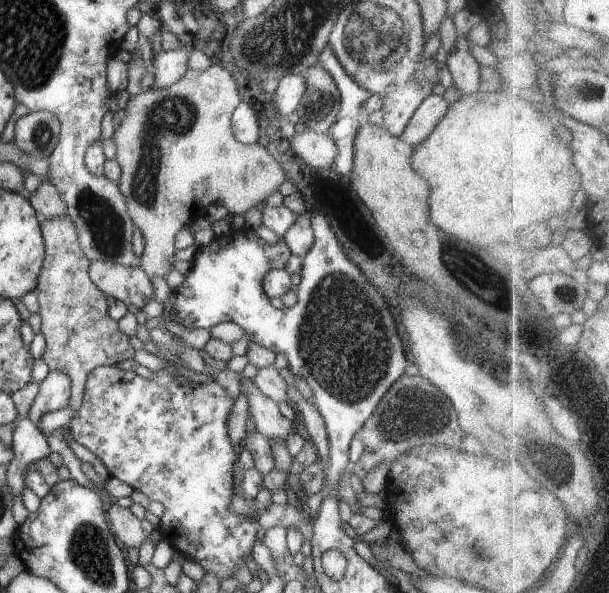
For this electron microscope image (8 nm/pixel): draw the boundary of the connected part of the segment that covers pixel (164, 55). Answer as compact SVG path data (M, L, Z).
M181 46L181 49L177 49L177 51L153 50L154 84L149 89L163 89L163 87L169 87L179 81L189 69L187 61L189 61L191 51L193 51L193 47L184 46Z

